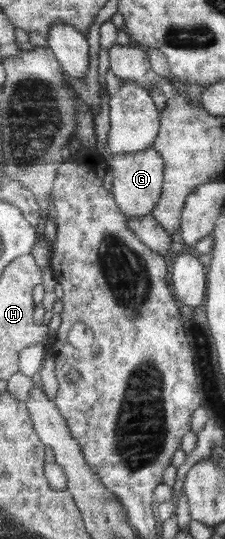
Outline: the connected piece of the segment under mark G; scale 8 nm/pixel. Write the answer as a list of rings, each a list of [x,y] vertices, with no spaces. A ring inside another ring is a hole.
[[[153,146],[139,153],[109,153],[104,156],[108,169],[114,176],[112,191],[120,209],[129,217],[152,214],[164,189],[166,165],[161,153]]]

